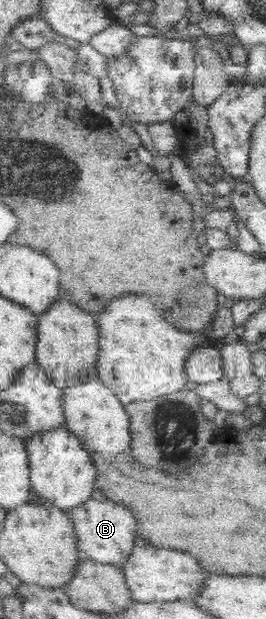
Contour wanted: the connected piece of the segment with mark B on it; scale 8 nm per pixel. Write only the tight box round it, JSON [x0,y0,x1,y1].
[68,499,139,566]

